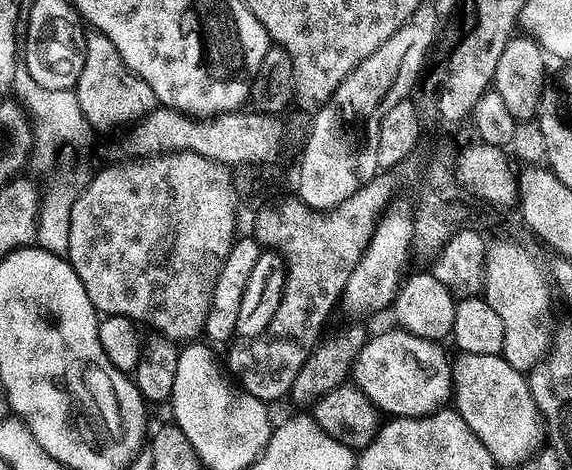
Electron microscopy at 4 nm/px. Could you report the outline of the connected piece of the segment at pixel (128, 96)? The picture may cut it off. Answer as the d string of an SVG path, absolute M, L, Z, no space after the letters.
M90 30L85 36L83 73L79 73L75 90L79 109L83 109L83 117L87 117L97 133L109 131L112 127L132 125L159 105L155 93L151 93L151 85L147 85L147 81L127 69L127 65L119 57L119 49L115 49L115 45L111 45L105 35L95 30Z

